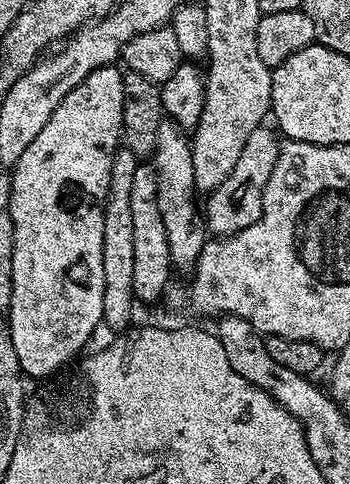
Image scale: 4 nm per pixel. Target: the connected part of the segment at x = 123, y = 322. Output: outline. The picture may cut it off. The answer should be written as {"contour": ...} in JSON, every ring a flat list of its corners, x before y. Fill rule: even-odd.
{"contour":[[120,147,116,151,115,157,113,158,113,166,111,167,111,173,109,174,109,190,107,191,107,201,103,207,103,241,101,242,101,266,105,266,105,306,103,307,103,324,106,327,112,328,112,333,119,334,124,330,132,327,133,321,131,321,131,315,134,314,135,308,137,309,137,301,135,299,135,291,133,290,133,213,129,206,129,193,133,190,133,177,137,166,140,164,140,157,133,154,133,150,129,150,125,147]]}

